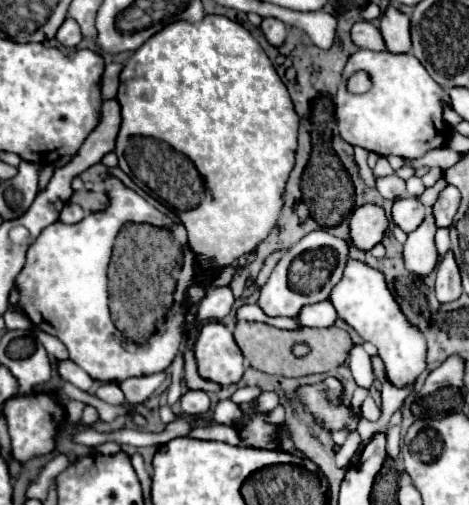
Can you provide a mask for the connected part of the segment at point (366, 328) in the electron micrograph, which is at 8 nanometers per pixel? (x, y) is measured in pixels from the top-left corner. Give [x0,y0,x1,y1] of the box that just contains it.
[330,261,426,387]

